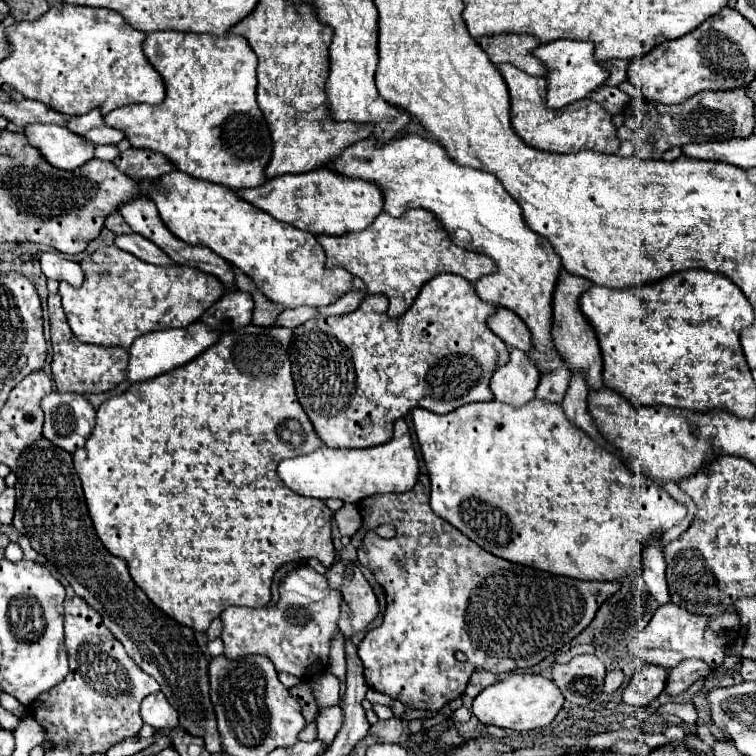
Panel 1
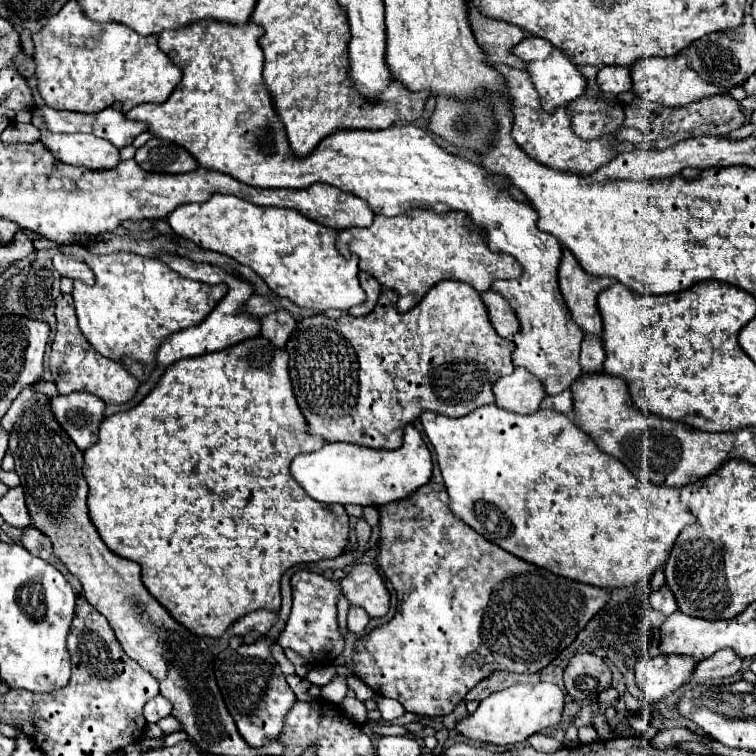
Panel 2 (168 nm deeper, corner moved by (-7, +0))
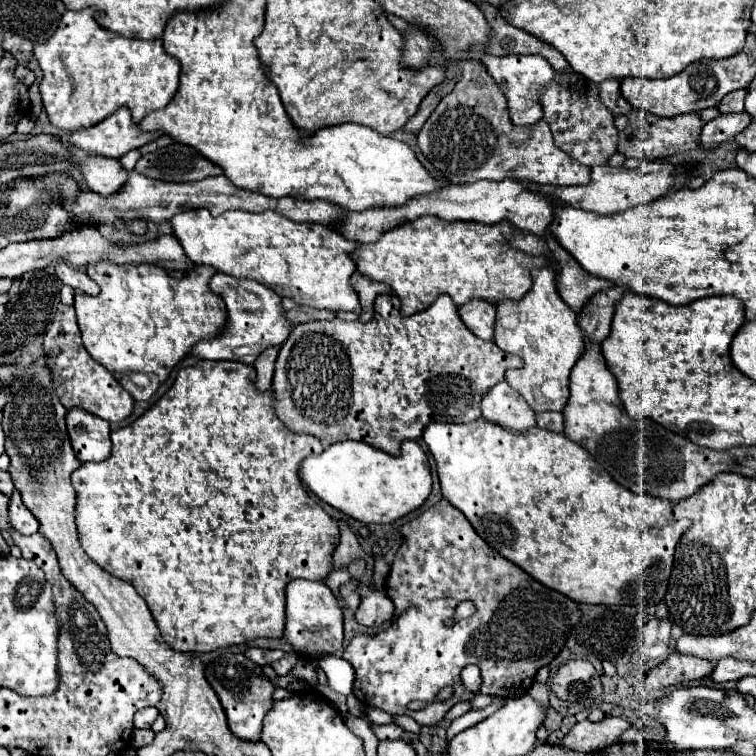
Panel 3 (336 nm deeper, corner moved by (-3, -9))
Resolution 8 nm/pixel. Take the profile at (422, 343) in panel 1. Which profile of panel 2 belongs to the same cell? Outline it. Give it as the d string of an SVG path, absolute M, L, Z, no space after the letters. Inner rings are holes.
M443 280L443 282L435 284L425 294L425 298L405 314L397 312L397 294L395 294L395 290L383 290L375 310L367 316L361 316L361 318L341 316L341 318L333 320L333 318L327 318L327 316L319 314L319 316L305 318L303 322L299 322L295 326L295 336L291 334L291 338L287 340L285 350L289 354L289 378L291 378L291 384L293 384L297 404L299 404L299 408L301 408L305 420L307 420L307 432L323 436L327 442L353 442L353 444L371 446L371 448L385 448L385 450L387 448L399 448L403 444L403 432L401 430L407 424L415 422L425 410L439 412L439 414L445 414L445 416L467 416L471 410L477 410L485 404L493 404L495 398L493 398L491 388L493 388L495 380L499 380L501 376L511 374L515 370L515 366L511 362L511 352L515 350L515 344L511 340L503 340L493 330L481 296L469 284L463 284L463 282L457 282L457 280Z

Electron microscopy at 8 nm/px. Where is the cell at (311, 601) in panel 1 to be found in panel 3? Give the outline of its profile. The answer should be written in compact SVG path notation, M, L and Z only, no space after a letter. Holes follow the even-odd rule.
M293 579L287 585L287 609L285 609L285 641L293 647L295 653L311 659L321 659L343 647L343 613L331 593L331 589L321 581Z

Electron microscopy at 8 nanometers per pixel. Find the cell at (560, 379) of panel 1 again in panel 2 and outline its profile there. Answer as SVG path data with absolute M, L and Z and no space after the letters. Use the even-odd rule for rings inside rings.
M565 390L557 396L547 396L543 402L541 402L541 408L547 410L557 410L557 412L563 412L565 416L573 418L573 400L571 400L571 390Z

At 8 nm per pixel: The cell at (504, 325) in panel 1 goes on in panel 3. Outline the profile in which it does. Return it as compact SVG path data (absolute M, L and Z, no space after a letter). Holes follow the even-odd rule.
M483 299L467 301L459 307L459 315L463 323L485 341L493 341L495 337L495 305Z

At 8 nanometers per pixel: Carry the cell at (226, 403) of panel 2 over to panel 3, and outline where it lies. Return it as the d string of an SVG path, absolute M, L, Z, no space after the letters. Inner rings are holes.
M199 361L193 367L179 369L171 389L151 409L147 409L131 425L111 431L113 453L109 459L101 463L81 463L81 467L71 475L77 491L77 533L81 547L99 567L135 585L137 593L149 605L165 641L175 651L209 653L221 647L247 643L257 637L281 637L285 629L285 585L295 577L323 581L333 569L331 555L339 545L339 523L309 497L297 475L299 463L311 453L321 453L323 443L311 435L295 435L287 431L285 423L275 413L273 389L269 387L267 391L259 391L255 381L255 367L239 361Z

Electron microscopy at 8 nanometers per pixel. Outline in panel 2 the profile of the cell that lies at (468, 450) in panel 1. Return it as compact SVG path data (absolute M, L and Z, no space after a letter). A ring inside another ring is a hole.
M489 404L489 406L481 406L481 410L473 410L469 416L463 416L463 418L449 418L449 416L435 414L435 412L423 412L421 424L423 424L423 430L425 430L429 442L435 448L437 462L439 462L439 468L441 468L441 474L443 474L443 480L445 480L445 488L447 488L449 498L451 498L453 514L457 518L461 518L463 522L467 522L475 532L479 532L489 542L501 546L503 550L511 552L513 556L517 556L521 560L527 560L527 562L541 566L541 568L547 568L549 572L553 572L557 576L565 576L569 580L577 580L577 582L591 584L591 586L597 586L597 588L607 588L607 590L627 588L627 586L639 584L643 580L649 580L653 576L653 572L667 562L679 532L685 526L695 522L693 514L681 504L677 488L641 482L619 460L601 452L595 446L595 442L591 438L587 438L587 434L579 426L575 426L575 422L571 418L567 418L565 414L559 414L555 410L537 410L535 414L521 416L521 414L513 414L513 412L507 412L503 408L497 408L495 404Z

